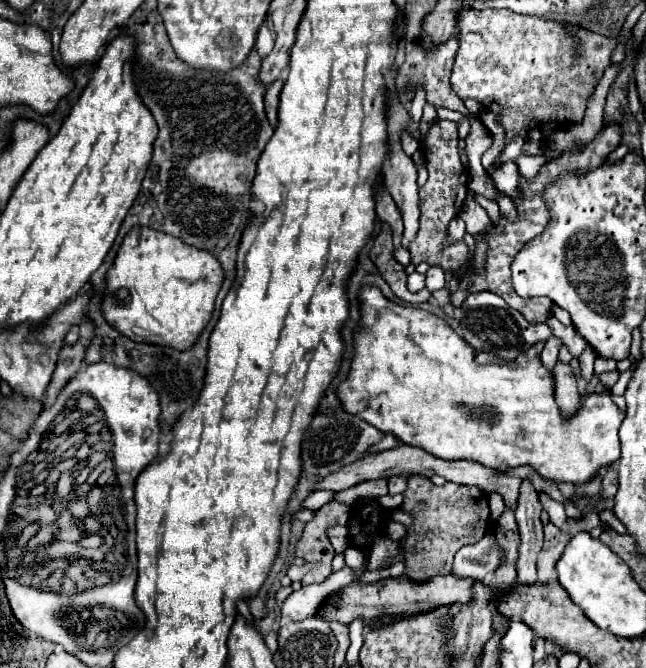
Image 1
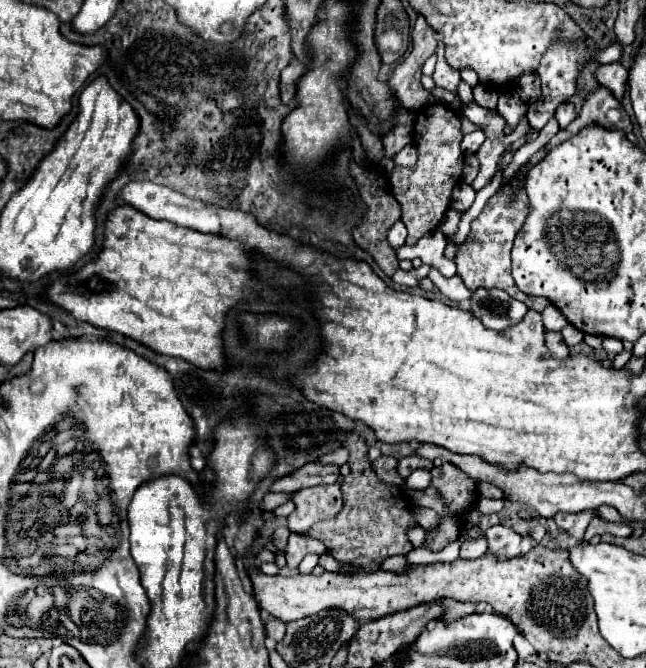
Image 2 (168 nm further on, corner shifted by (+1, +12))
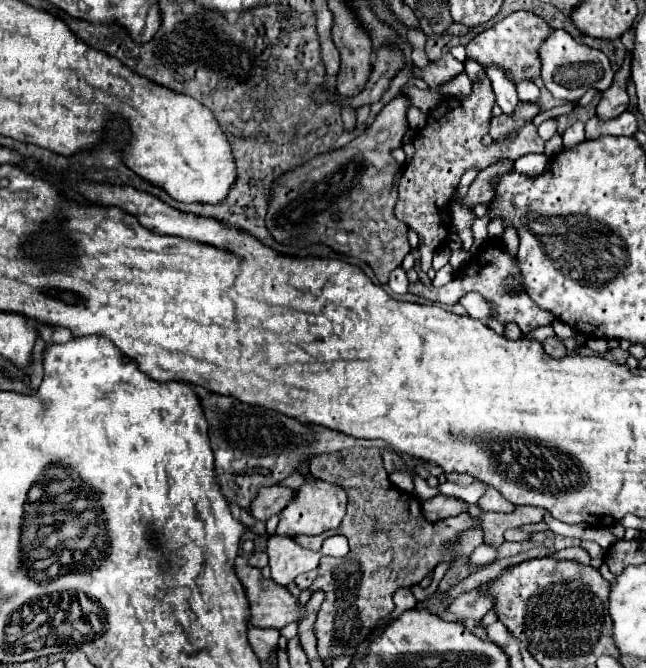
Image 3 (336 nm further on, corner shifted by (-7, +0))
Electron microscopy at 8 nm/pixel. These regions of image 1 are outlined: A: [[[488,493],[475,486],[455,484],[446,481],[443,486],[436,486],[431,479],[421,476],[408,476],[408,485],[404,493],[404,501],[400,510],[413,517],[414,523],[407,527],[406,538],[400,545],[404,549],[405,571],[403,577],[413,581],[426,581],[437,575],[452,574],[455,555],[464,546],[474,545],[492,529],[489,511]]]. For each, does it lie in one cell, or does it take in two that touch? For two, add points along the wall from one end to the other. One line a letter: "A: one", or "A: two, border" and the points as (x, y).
A: one

